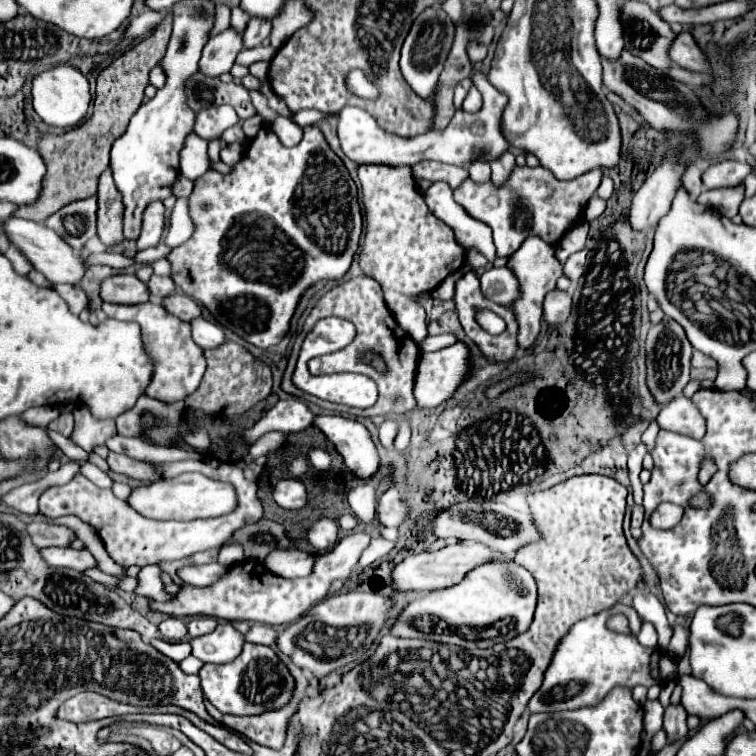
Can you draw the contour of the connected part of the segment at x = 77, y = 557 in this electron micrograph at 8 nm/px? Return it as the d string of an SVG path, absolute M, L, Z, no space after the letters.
M44 548L40 550L42 558L48 560L50 566L64 566L64 568L76 568L76 570L90 570L98 568L98 562L94 554L84 548L84 550L74 550L74 548Z

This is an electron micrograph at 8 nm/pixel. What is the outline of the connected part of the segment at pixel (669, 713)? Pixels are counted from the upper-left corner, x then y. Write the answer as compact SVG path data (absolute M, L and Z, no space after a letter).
M670 706L664 712L664 732L668 734L668 744L676 744L678 740L688 736L686 728L686 712L682 706Z

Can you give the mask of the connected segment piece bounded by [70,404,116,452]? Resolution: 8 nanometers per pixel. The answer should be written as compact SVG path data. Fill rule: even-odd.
M82 404L74 408L74 418L76 426L70 440L80 448L84 448L86 452L92 452L96 446L102 446L106 444L108 438L116 436L114 420L94 420L88 408Z

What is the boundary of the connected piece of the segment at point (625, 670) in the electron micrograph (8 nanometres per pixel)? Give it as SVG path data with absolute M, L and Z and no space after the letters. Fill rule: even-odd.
M616 604L610 610L594 614L590 618L580 620L574 628L562 638L558 644L558 652L552 658L550 668L544 674L544 684L528 702L530 712L562 712L562 710L578 710L588 708L592 704L600 704L608 696L608 692L616 686L654 686L664 684L660 676L660 652L650 650L638 642L640 632L640 616L634 608ZM614 614L624 614L630 624L630 634L618 634L606 626L608 618Z

